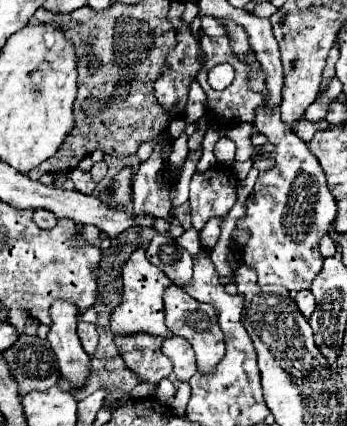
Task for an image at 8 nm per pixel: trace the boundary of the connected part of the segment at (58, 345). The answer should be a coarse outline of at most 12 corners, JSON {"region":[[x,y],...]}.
{"region":[[57,300],[47,340],[59,374],[81,390],[91,358],[77,338],[77,308]]}

